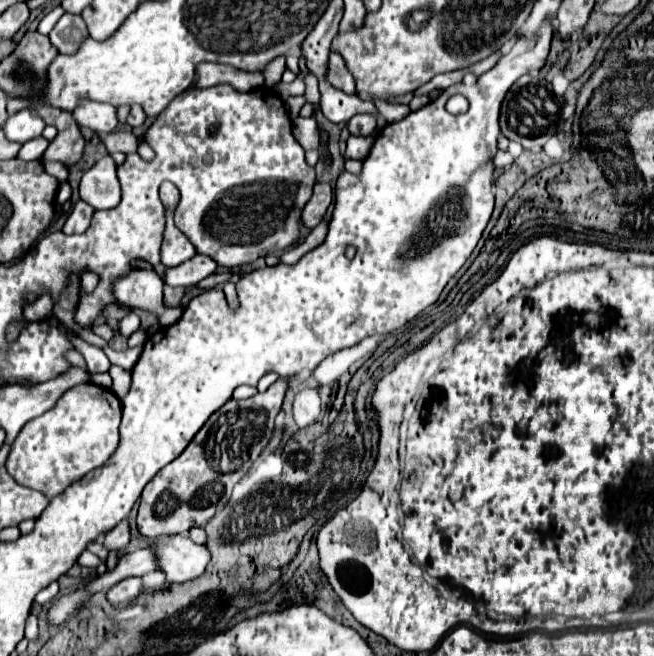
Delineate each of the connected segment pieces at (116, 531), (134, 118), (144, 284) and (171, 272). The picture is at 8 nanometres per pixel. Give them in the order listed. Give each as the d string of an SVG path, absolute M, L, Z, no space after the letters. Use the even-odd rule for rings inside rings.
M123 520L121 524L117 524L111 532L107 532L103 536L103 546L107 550L117 550L117 552L123 552L131 542L131 530L129 530L129 522Z
M131 106L131 114L129 114L129 118L127 118L127 124L129 124L131 128L139 128L139 126L145 124L145 120L147 120L145 112L141 112L141 108L137 108L137 106Z
M133 270L125 280L117 280L115 284L117 302L143 308L159 316L161 326L175 324L181 318L181 308L165 308L163 306L163 280L155 270Z
M197 254L191 260L179 264L177 268L167 268L165 284L189 288L189 286L197 284L199 280L211 276L215 270L217 270L217 262L215 260L211 260L209 256Z

